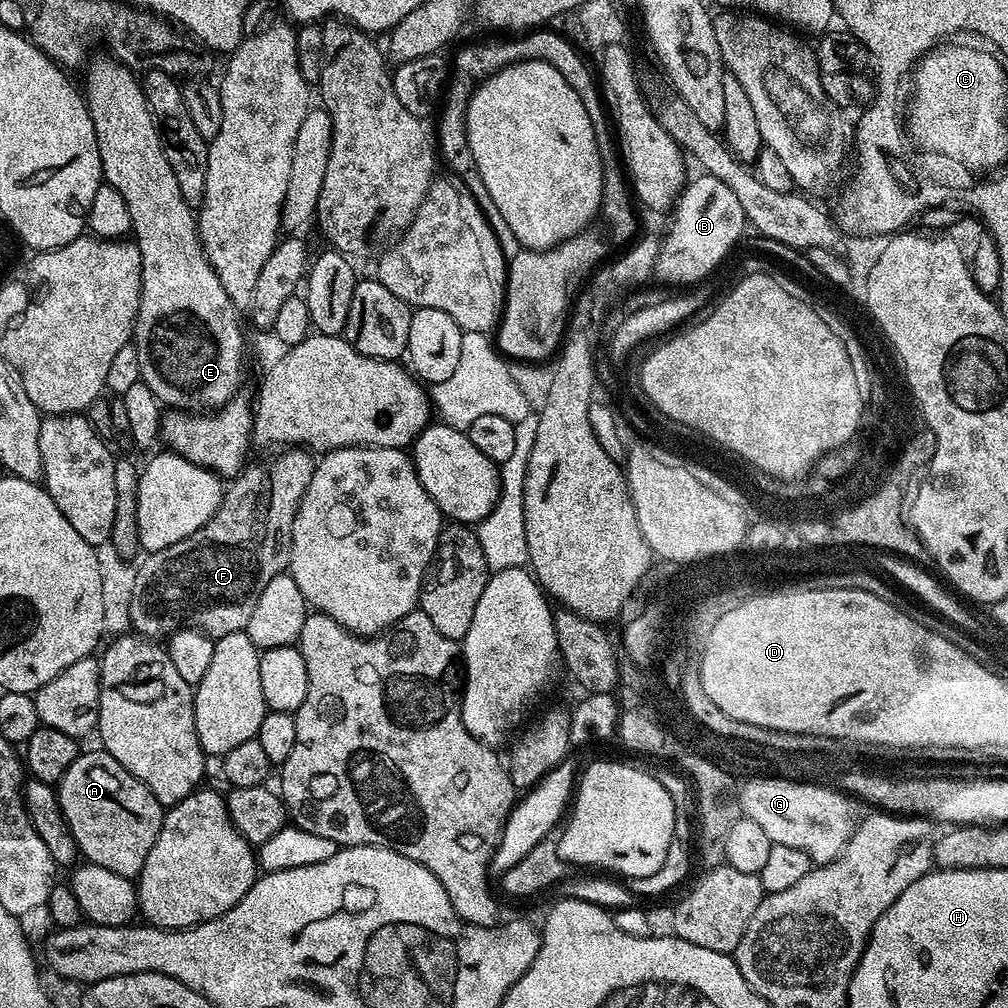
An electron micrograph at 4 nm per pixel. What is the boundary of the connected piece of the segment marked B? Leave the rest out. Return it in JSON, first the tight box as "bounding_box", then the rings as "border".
{"bounding_box":[654,174,746,286],"border":[[[699,174],[700,176],[696,176],[687,181],[684,185],[684,191],[680,193],[675,205],[674,205],[674,213],[676,212],[676,217],[672,220],[672,225],[668,228],[668,234],[660,240],[660,253],[656,256],[656,267],[654,269],[654,276],[657,281],[663,282],[665,285],[670,286],[670,284],[688,284],[684,286],[692,286],[697,282],[704,282],[708,279],[707,276],[711,274],[712,271],[715,270],[716,267],[719,266],[720,263],[723,262],[724,259],[728,256],[728,251],[731,250],[732,247],[735,246],[736,243],[740,240],[740,235],[743,234],[744,228],[746,229],[746,221],[744,219],[744,215],[742,214],[742,206],[738,203],[737,196],[734,195],[734,190],[730,190],[730,186],[726,186],[726,182],[722,182],[718,178],[714,178],[713,176],[707,174]]]}

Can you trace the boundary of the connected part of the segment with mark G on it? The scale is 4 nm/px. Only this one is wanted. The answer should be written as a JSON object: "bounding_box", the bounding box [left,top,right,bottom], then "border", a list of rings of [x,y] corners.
{"bounding_box":[744,776,858,866],"border":[[[758,776],[758,780],[760,784],[748,784],[748,788],[744,788],[744,808],[748,808],[752,816],[756,816],[754,822],[758,822],[762,830],[766,830],[766,838],[770,838],[773,844],[794,846],[794,850],[802,850],[816,866],[828,864],[843,854],[844,847],[855,834],[858,823],[858,815],[856,816],[855,810],[852,809],[852,804],[854,804],[852,796],[820,784],[803,784],[802,781],[790,781],[770,776]]]}

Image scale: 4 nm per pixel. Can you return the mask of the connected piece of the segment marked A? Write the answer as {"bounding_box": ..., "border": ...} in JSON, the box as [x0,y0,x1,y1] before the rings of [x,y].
{"bounding_box":[58,750,165,878],"border":[[[103,750],[97,752],[81,751],[74,762],[70,762],[70,770],[62,774],[58,785],[60,797],[60,813],[68,823],[68,829],[74,834],[79,855],[89,864],[97,864],[106,870],[114,870],[114,874],[122,874],[129,878],[139,877],[142,866],[146,862],[146,854],[150,854],[150,846],[158,838],[164,821],[165,805],[154,798],[152,791],[143,784],[122,762],[118,762],[111,754]]]}

